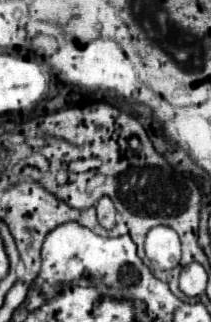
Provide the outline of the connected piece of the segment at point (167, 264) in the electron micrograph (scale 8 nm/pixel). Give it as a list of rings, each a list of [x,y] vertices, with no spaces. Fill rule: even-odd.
[[[155,226],[145,236],[145,254],[163,270],[173,270],[181,260],[181,242],[169,226]]]

